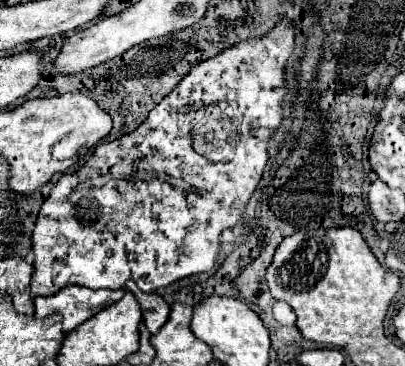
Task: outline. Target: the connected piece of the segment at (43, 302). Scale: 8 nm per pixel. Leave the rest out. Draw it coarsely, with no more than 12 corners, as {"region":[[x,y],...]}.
{"region":[[66,285],[36,297],[36,317],[60,313],[76,329],[106,303],[108,293]]}

